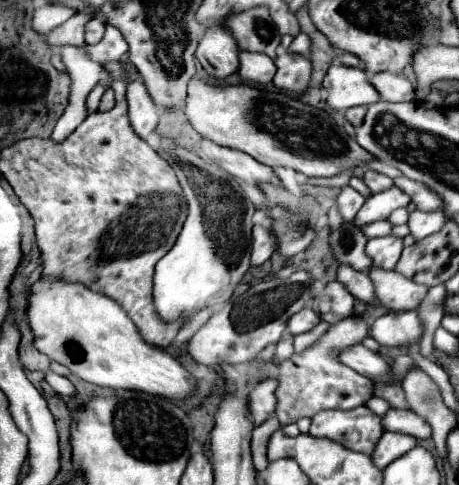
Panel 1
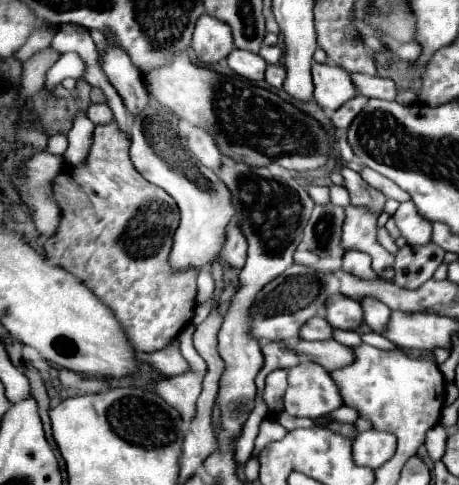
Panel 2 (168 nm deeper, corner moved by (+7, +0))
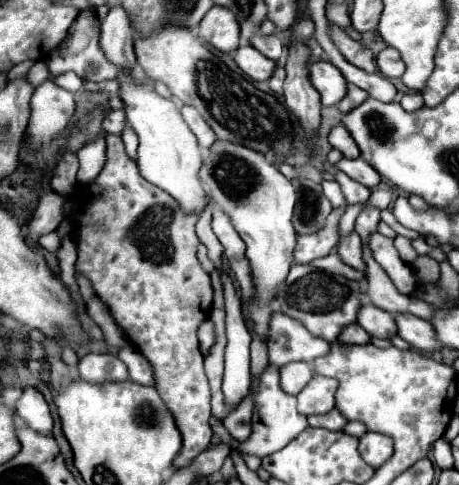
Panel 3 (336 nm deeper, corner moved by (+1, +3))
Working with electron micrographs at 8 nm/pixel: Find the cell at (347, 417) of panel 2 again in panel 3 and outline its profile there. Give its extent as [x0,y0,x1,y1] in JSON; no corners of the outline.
[307,409,347,431]

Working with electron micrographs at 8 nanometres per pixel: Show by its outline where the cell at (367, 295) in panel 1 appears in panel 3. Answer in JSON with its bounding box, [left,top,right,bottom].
[395,313,441,351]

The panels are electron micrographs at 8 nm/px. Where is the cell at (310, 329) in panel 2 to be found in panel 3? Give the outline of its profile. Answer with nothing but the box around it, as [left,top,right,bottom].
[339,325,369,345]

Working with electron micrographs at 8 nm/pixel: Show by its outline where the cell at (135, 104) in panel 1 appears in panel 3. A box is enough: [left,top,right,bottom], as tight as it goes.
[99,7,137,69]

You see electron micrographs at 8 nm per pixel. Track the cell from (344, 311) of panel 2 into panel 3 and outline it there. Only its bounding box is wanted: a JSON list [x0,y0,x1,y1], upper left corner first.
[357,303,395,339]

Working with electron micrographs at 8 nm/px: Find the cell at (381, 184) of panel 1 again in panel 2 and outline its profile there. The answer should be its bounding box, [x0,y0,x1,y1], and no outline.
[339,168,387,212]

